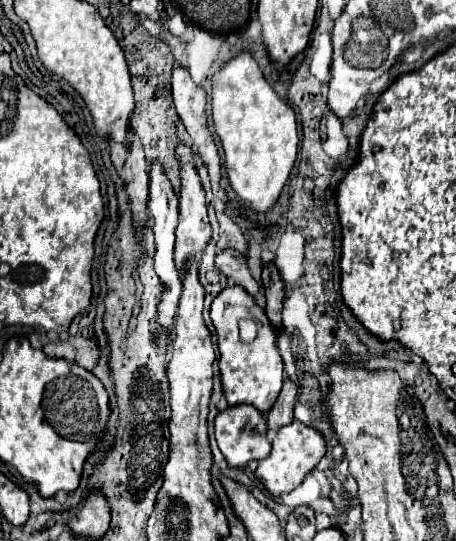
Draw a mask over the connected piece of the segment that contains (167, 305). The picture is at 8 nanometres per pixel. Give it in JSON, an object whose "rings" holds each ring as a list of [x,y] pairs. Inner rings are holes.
{"rings":[[[151,161],[151,171],[149,171],[149,211],[155,223],[155,273],[159,275],[159,279],[165,285],[163,291],[163,299],[159,305],[159,313],[157,313],[157,323],[161,323],[165,329],[173,327],[173,315],[177,311],[179,305],[179,297],[181,297],[181,277],[175,269],[175,261],[173,261],[173,245],[175,245],[175,227],[177,227],[177,217],[179,217],[179,197],[175,195],[171,181],[165,177],[163,165],[161,161]]]}

